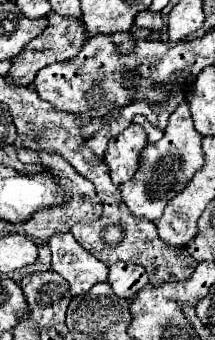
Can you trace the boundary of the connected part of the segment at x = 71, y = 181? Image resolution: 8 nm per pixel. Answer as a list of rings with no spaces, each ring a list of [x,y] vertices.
[[[18,147],[18,159],[22,163],[40,163],[40,165],[44,165],[44,169],[48,173],[52,173],[56,177],[56,181],[60,181],[60,185],[64,185],[64,189],[68,189],[68,201],[64,201],[64,205],[56,205],[52,209],[42,209],[42,211],[34,213],[22,225],[22,229],[24,229],[26,235],[44,241],[56,233],[70,232],[74,223],[100,219],[100,215],[102,215],[102,203],[100,203],[100,199],[98,199],[98,195],[94,191],[94,185],[88,179],[84,179],[82,175],[78,175],[74,171],[74,167],[70,163],[66,163],[60,155],[46,153],[46,151],[38,153],[38,151],[30,151],[30,149],[24,149],[24,147]]]

